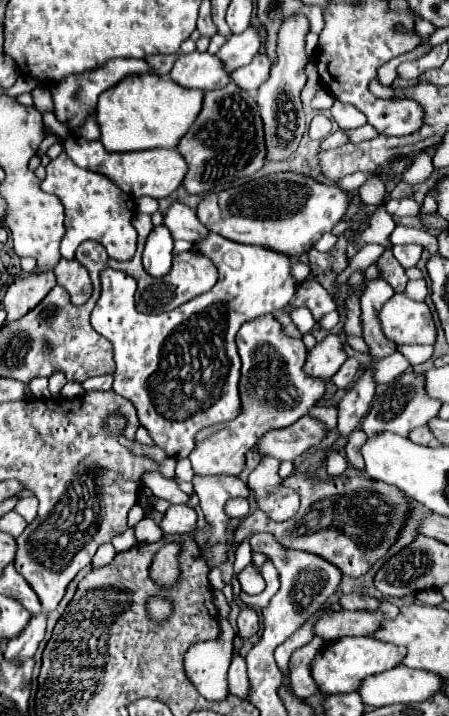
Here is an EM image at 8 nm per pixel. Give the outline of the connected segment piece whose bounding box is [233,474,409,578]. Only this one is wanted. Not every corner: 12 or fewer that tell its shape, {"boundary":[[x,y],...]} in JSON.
{"boundary":[[369,478],[283,480],[299,512],[249,514],[233,542],[285,548],[365,574],[397,540],[407,496]]}

